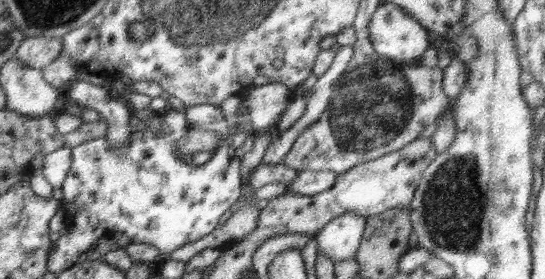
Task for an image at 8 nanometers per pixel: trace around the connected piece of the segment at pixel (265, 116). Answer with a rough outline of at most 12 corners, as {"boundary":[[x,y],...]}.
{"boundary":[[269,80],[245,96],[252,133],[274,127],[291,89]]}

